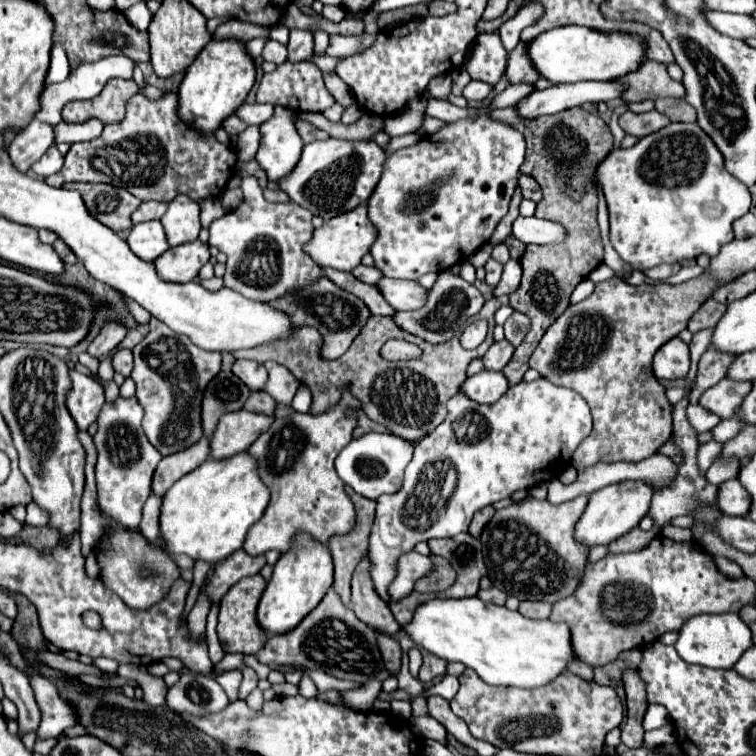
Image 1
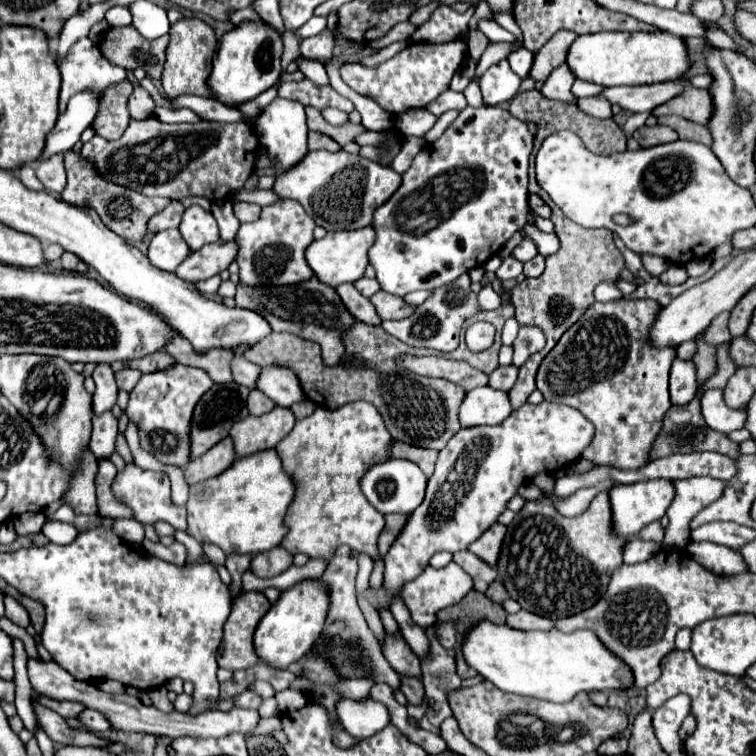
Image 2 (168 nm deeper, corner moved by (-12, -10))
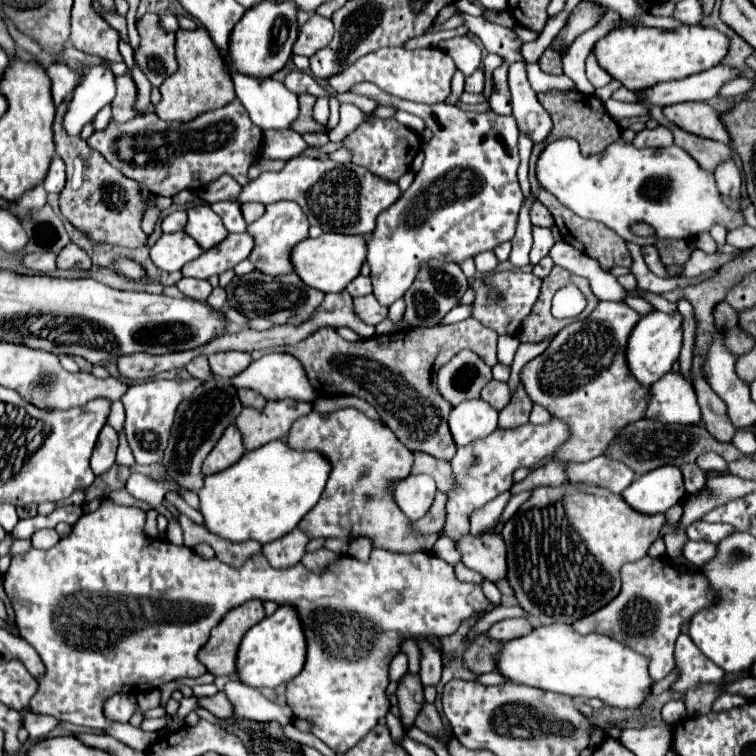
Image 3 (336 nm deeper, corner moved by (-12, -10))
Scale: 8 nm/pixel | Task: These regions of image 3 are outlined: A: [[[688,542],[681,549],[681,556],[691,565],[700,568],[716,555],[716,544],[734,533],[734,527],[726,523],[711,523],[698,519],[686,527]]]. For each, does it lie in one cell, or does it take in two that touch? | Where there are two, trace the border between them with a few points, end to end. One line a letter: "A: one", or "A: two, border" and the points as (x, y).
A: two, border (688, 540), (703, 540), (715, 544)

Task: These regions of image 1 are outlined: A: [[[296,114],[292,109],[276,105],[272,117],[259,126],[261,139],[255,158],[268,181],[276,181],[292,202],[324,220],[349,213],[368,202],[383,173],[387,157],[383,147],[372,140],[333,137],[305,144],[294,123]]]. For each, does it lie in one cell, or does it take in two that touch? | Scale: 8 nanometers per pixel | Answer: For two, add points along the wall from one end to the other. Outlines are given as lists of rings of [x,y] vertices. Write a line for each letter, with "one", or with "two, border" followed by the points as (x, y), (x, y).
A: two, border (304, 143), (300, 156), (291, 171), (276, 181)

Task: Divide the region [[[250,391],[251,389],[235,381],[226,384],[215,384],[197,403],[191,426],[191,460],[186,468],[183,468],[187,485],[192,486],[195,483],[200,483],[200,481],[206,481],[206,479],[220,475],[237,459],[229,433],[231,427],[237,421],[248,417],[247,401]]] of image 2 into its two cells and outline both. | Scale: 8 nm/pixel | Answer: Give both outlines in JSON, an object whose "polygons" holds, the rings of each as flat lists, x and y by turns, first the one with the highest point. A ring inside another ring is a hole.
{"polygons":[[[235,381,226,384,215,384,211,390,206,392,196,405,196,410,193,412,191,426,191,459,201,457,202,454,215,447,222,439,229,437,231,427,237,421,246,419,249,411,247,401,251,389,236,383]],[[225,437,215,447,206,451,201,457,191,459,186,468,183,468,187,485,192,486,200,481,220,475,237,459,232,438]]]}

